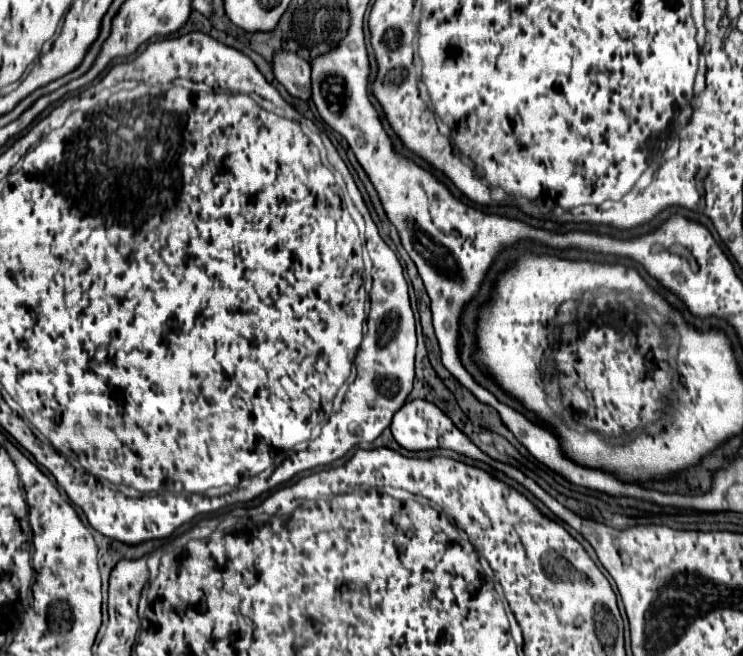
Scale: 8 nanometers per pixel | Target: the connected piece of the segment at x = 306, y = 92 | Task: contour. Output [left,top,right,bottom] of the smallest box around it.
[273,52,311,100]

